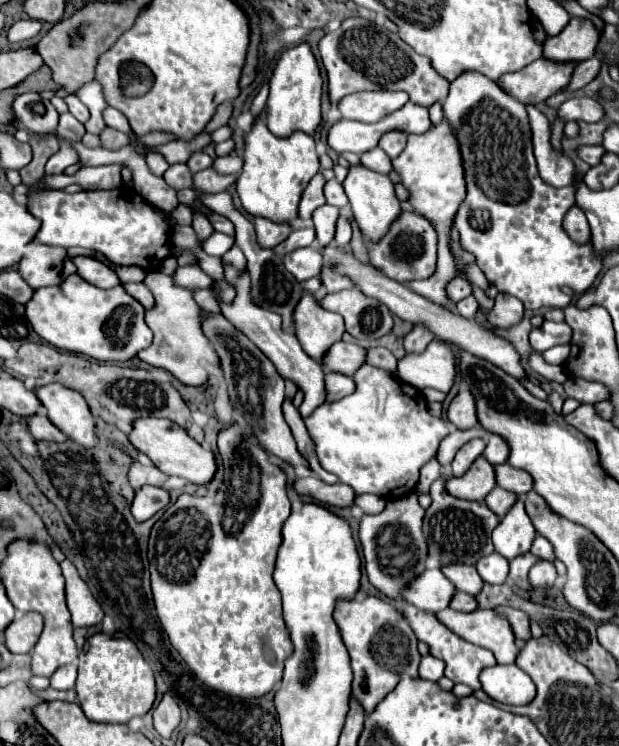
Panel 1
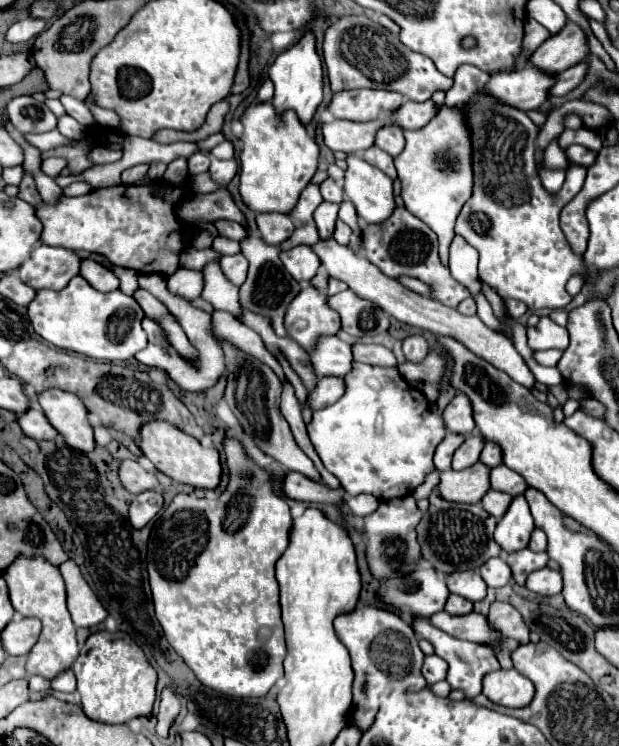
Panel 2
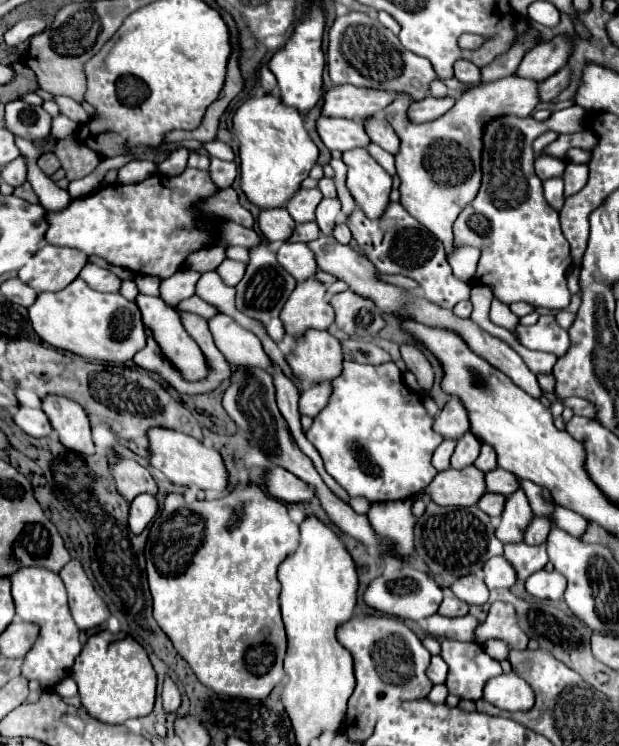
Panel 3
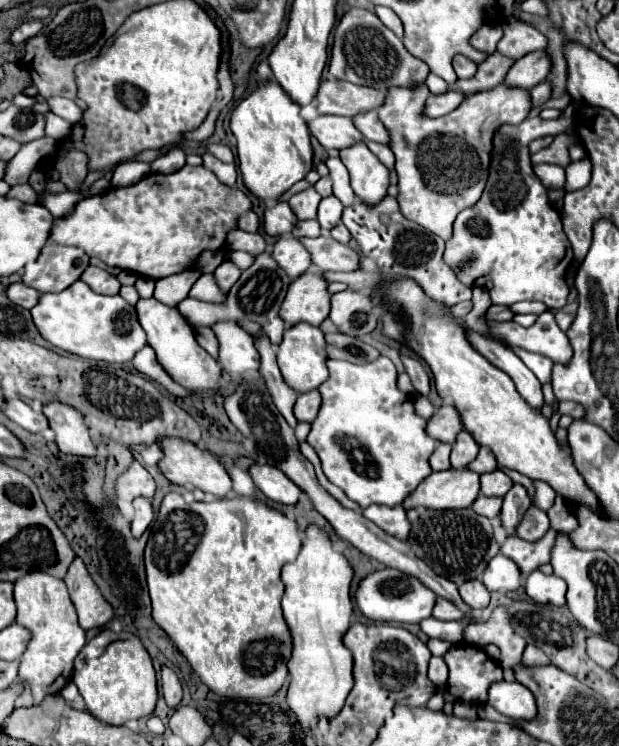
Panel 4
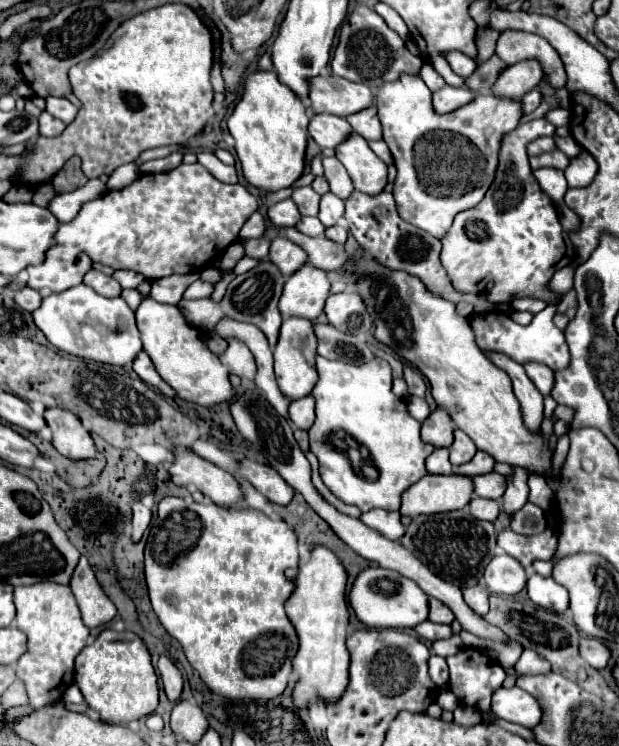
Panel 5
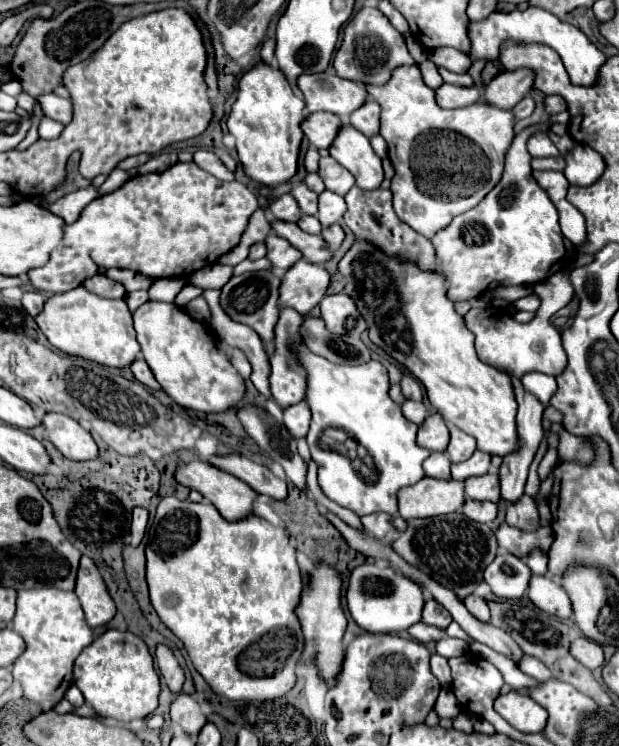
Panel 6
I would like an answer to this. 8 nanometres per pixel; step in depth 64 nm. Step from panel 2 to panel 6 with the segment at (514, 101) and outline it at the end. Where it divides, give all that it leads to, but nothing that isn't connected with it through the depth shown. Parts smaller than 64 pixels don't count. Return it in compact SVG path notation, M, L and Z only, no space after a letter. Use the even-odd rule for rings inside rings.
M418 64L400 66L392 70L392 78L382 86L366 86L368 96L382 106L380 114L380 134L388 144L388 158L396 170L390 190L394 194L394 210L402 222L412 226L416 232L432 238L440 228L448 226L454 216L468 212L474 208L502 178L504 158L508 146L512 144L512 112L498 110L488 106L486 102L476 102L462 110L444 110L436 102L436 94L422 80L422 72ZM464 144L472 144L482 148L484 154L478 154L478 148L466 148Z

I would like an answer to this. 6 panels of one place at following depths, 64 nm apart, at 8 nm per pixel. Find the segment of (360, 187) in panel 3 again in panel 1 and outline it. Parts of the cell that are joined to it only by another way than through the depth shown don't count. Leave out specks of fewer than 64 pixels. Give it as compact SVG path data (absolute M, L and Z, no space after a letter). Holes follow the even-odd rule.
M362 164L350 166L348 176L344 180L344 192L350 200L350 208L356 218L356 224L360 226L366 240L372 240L372 242L380 240L388 232L388 226L392 224L392 220L400 214L400 200L394 194L392 180L384 174L378 174L370 168L362 166Z

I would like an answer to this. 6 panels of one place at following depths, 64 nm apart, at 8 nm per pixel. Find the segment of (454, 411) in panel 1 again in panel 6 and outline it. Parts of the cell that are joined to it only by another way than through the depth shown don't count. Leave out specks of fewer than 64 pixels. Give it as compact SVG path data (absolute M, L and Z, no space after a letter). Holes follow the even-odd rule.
M432 414L424 420L424 424L418 428L418 446L430 450L430 452L444 452L448 446L448 428L440 414Z

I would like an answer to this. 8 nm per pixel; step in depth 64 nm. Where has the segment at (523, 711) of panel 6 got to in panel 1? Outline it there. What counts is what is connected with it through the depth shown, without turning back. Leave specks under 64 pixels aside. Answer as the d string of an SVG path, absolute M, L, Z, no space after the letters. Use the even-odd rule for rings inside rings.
M496 664L492 668L484 668L480 674L482 690L496 702L506 702L506 704L528 704L534 694L534 682L524 674L516 664Z

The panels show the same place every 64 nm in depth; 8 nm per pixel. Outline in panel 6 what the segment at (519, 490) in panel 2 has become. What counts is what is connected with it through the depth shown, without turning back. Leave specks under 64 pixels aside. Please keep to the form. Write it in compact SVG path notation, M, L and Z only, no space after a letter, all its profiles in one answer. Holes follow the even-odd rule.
M484 474L484 476L472 476L464 480L466 488L466 498L472 500L488 500L488 502L498 502L500 500L500 480L498 474Z

